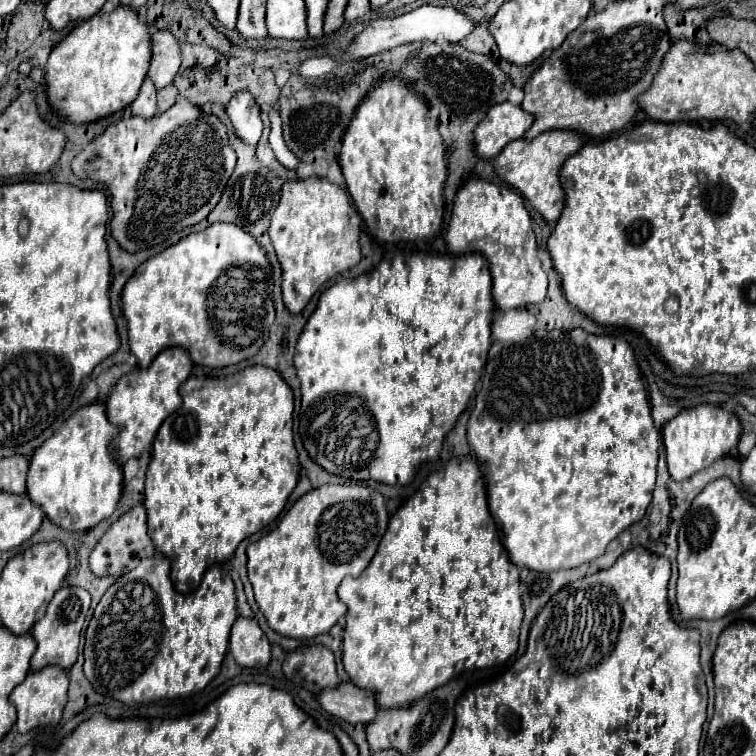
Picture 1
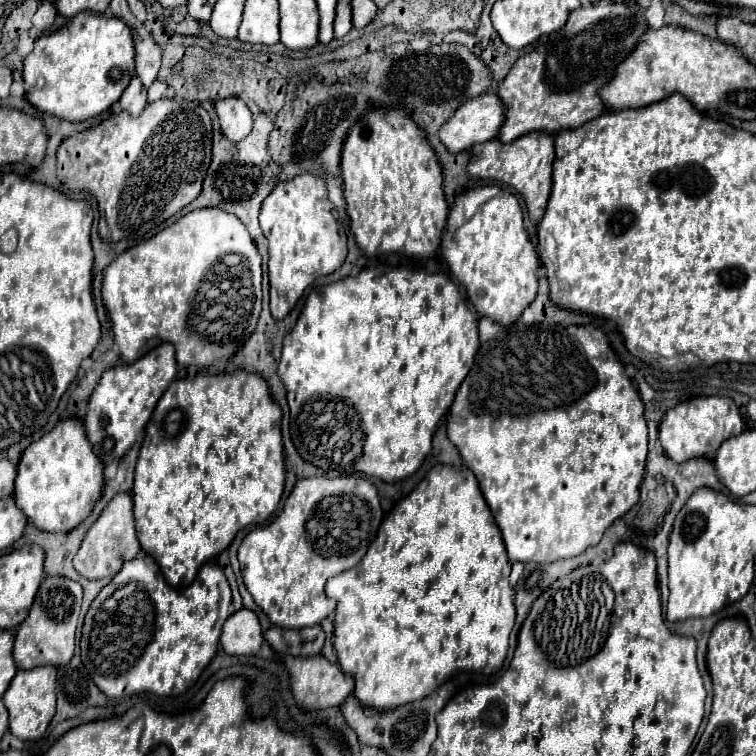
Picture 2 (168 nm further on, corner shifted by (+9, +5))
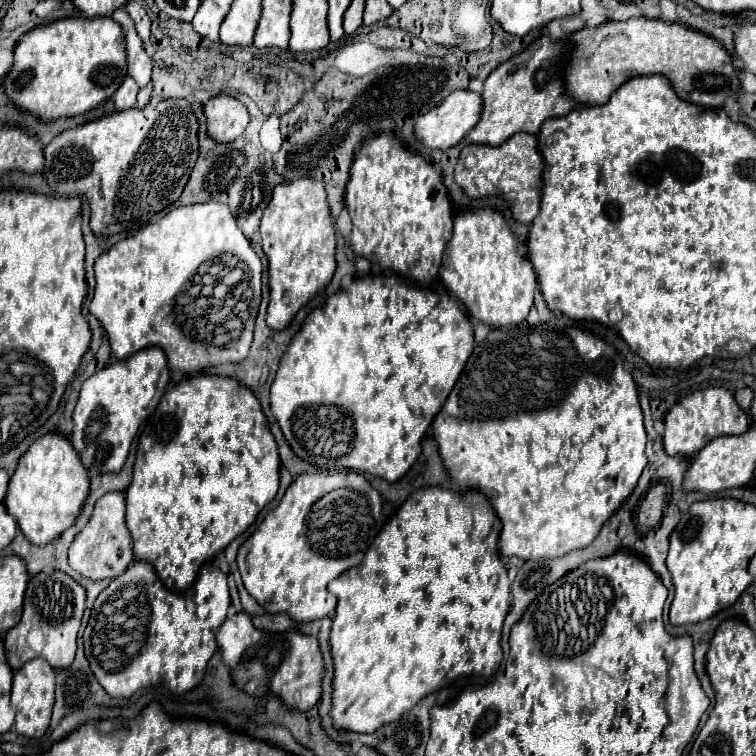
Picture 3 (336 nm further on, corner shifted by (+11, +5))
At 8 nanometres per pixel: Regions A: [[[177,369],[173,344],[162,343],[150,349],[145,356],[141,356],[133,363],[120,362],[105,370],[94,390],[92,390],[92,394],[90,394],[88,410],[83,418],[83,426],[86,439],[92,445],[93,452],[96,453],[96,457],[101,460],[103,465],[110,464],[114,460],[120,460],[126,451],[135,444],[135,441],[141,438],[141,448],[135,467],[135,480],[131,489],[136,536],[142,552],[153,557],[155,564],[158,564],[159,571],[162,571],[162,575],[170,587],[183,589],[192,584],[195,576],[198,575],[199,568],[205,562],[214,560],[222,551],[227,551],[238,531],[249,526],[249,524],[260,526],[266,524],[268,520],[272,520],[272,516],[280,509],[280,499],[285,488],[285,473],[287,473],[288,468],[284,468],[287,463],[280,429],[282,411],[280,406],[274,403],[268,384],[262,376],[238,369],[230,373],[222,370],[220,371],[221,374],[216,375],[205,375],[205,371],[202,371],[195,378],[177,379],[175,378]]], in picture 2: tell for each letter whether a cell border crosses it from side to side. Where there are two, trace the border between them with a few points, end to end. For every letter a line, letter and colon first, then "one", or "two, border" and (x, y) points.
A: two, border (175, 378), (157, 399), (157, 403), (146, 422), (141, 438)

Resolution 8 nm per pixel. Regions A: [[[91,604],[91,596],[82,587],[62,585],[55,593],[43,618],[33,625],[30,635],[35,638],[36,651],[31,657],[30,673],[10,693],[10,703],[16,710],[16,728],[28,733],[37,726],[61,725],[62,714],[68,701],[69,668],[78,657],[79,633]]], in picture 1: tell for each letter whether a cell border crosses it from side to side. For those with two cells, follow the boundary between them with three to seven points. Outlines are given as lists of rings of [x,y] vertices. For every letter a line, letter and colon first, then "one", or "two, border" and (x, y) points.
A: two, border (30, 670), (37, 670), (48, 664), (58, 664), (67, 670)

